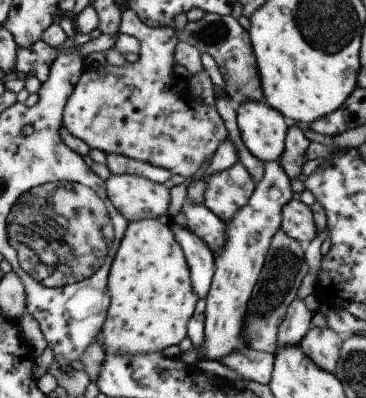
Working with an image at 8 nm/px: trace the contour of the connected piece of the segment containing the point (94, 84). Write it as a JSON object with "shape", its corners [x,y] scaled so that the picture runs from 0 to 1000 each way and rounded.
{"shape":[[[344,40],[328,80],[358,85],[385,101],[380,148],[342,163],[292,161],[268,176],[235,176],[178,281],[178,319],[205,344],[230,352],[249,372],[298,387],[331,387],[388,407],[473,427],[478,437],[522,445],[563,420],[582,389],[623,349],[626,332],[587,261],[563,261],[527,241],[522,224],[508,239],[484,224],[492,196],[481,183],[481,123],[495,108],[481,75],[421,70],[391,50]]]}

